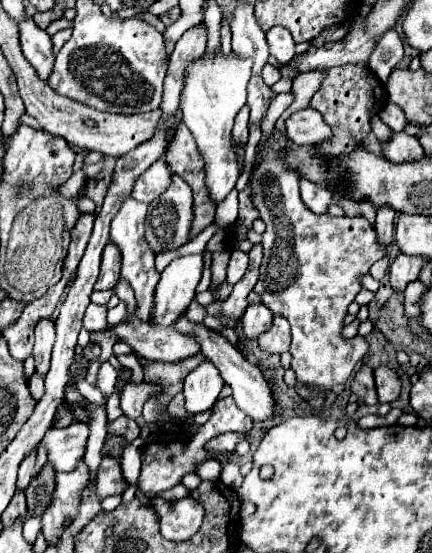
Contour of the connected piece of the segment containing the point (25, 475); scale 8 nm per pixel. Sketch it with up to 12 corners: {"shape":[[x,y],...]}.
{"shape":[[35,451],[21,463],[17,489],[25,491],[33,477]]}

